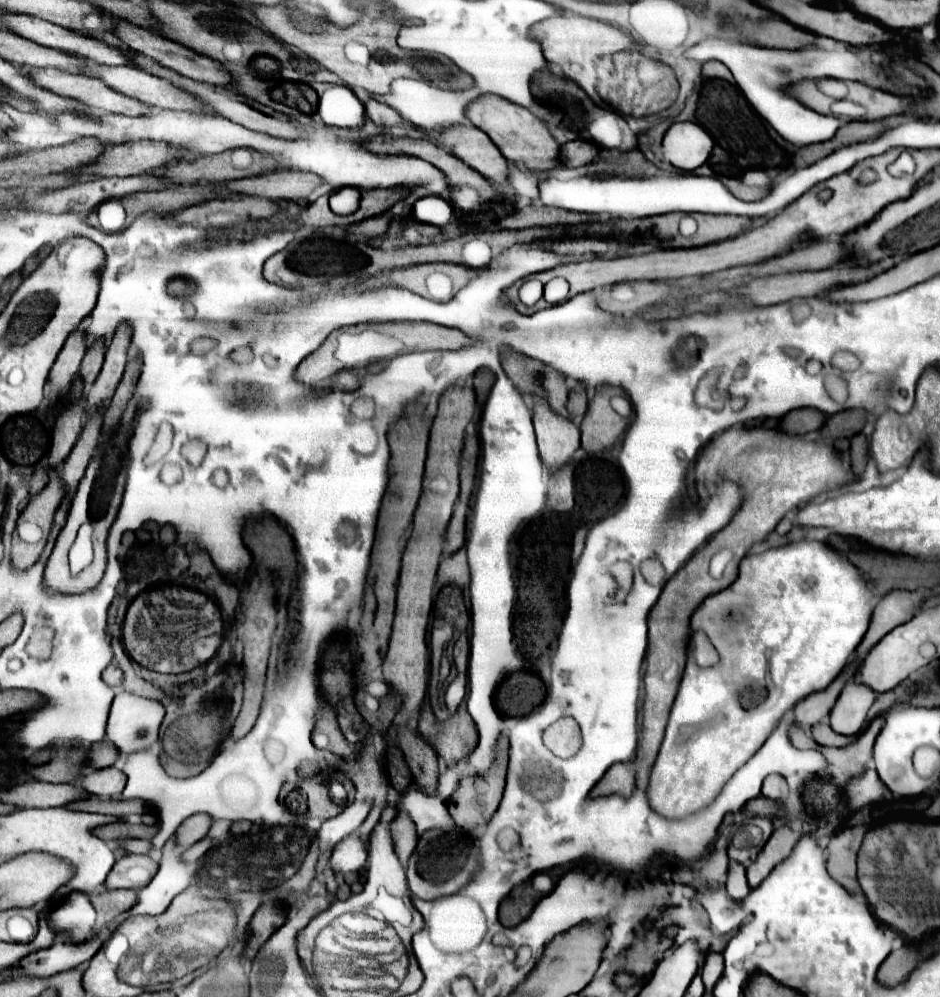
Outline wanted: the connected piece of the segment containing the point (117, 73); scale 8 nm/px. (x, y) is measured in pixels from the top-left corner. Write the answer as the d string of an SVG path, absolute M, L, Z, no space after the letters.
M82 57L82 61L86 61L86 65L90 65L90 77L98 77L100 81L106 81L106 85L110 85L110 89L118 89L118 93L126 93L128 97L134 97L142 103L148 105L158 105L158 107L166 107L166 109L182 109L182 111L208 111L212 113L212 109L208 109L206 105L202 105L196 97L192 97L190 93L186 93L184 89L178 89L176 85L158 79L146 71L140 71L136 67L130 65L120 65L120 67L110 67L110 65L94 65L94 61L88 61Z

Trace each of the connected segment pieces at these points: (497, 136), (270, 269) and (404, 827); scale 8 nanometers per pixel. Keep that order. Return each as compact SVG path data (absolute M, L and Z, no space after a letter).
M486 93L468 105L466 117L494 141L494 145L502 151L502 155L508 161L512 161L516 165L524 165L526 169L536 171L536 173L554 169L558 165L558 147L560 145L552 139L548 127L536 115L532 115L528 109L514 105L512 101L506 101L498 95Z
M274 255L274 257L270 257L270 259L266 261L266 265L264 265L264 275L266 275L266 279L270 279L270 281L274 281L274 283L280 283L280 279L278 279L278 255Z
M398 807L398 815L396 819L390 823L390 831L392 831L392 839L398 851L398 857L402 861L406 861L410 857L410 853L416 847L416 829L414 823L410 821L410 817L406 817L406 811Z

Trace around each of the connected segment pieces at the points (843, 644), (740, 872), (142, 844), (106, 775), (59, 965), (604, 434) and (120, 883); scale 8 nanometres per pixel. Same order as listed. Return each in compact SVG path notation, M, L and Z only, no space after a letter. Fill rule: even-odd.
M802 539L742 559L738 579L730 585L730 609L698 609L694 613L694 629L708 635L720 653L720 661L714 669L698 669L692 653L688 655L666 735L650 773L648 799L654 811L664 817L680 819L710 805L724 783L764 745L780 717L802 701L802 697L826 689L826 685L840 675L868 631L876 601L874 593L870 593L872 589L872 583L862 571L824 541ZM806 581L814 581L814 585L802 589ZM752 685L764 687L766 699L752 709L744 709L738 701L738 693Z
M730 863L728 867L728 881L726 881L726 891L730 897L734 899L742 899L748 895L750 891L750 885L746 881L746 869L744 865L738 865L738 863Z
M128 839L122 845L128 849L128 853L148 853L152 849L152 843L146 839Z
M116 767L88 771L84 779L80 781L80 787L84 787L88 793L98 795L98 797L122 793L124 785L126 785L126 775Z
M92 937L82 945L74 945L70 941L56 941L52 947L36 951L20 961L20 965L12 971L12 975L34 975L34 977L50 977L66 969L74 969L84 961L90 961L96 951L102 947L102 937Z
M604 385L600 391L596 391L594 399L590 401L590 407L582 419L580 431L582 431L582 447L586 451L604 451L614 445L614 441L622 435L622 431L628 427L630 419L620 417L610 407L610 397L622 395L628 397L622 387Z
M126 855L112 867L106 887L108 889L142 889L158 871L158 863L150 855Z

